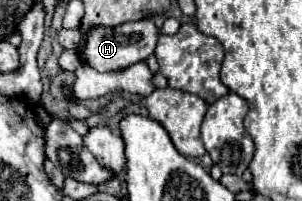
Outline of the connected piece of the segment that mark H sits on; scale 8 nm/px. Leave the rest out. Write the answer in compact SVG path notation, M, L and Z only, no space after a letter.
M140 19L134 23L124 23L124 25L118 25L112 29L94 27L86 39L84 59L90 67L94 67L96 71L102 71L102 73L126 69L138 61L146 61L154 53L158 37L160 37L160 31L152 19Z

